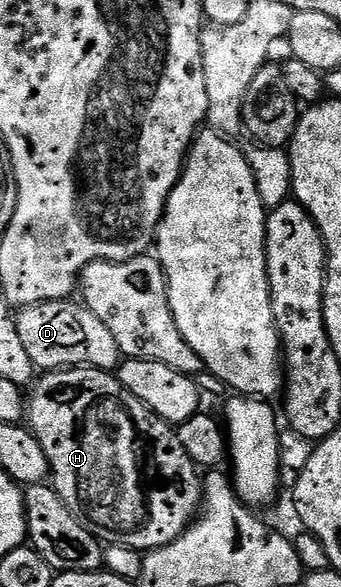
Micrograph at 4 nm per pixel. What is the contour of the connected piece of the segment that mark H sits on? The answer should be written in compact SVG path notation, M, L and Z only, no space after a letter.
M65 367L58 371L41 374L35 380L31 391L26 399L26 423L32 434L36 436L37 441L42 445L42 449L48 458L51 486L55 487L56 492L60 494L60 500L72 510L72 514L97 539L108 545L120 543L123 547L130 547L135 551L147 553L170 545L183 531L187 531L192 526L202 510L204 501L204 484L201 472L193 459L186 453L186 449L182 447L177 428L173 424L167 423L165 419L158 418L148 406L142 401L138 401L138 397L134 397L134 393L127 391L113 372L100 371L97 367Z

